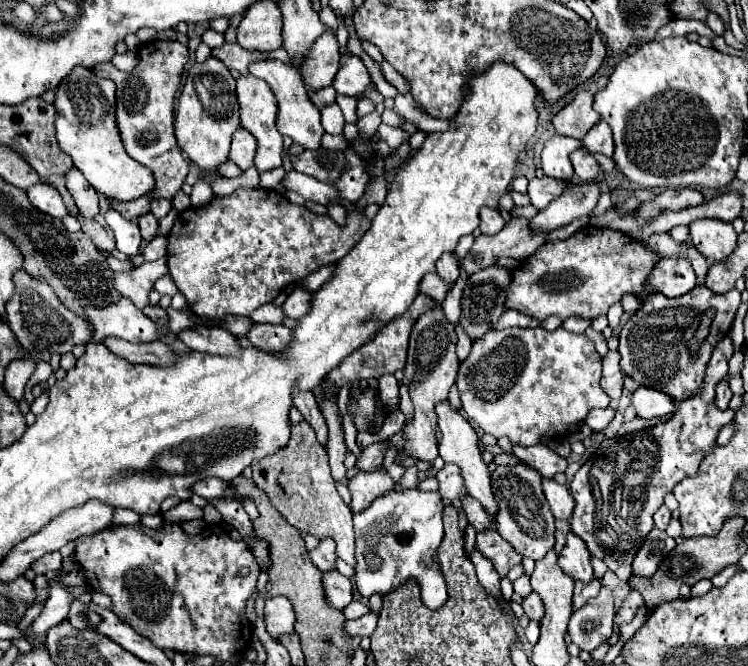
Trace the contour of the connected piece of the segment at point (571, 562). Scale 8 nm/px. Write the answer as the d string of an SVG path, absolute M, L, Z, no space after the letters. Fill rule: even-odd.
M573 533L567 535L567 543L559 553L559 567L563 573L567 573L575 581L589 583L593 579L593 567L591 567L591 555L587 553L587 547L579 537Z

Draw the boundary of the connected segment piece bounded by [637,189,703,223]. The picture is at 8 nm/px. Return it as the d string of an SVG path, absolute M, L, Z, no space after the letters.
M665 189L653 201L643 203L637 209L637 213L639 213L639 221L645 223L647 219L655 217L663 209L681 211L681 209L695 207L695 205L701 205L701 203L703 203L703 193L697 191L697 189Z

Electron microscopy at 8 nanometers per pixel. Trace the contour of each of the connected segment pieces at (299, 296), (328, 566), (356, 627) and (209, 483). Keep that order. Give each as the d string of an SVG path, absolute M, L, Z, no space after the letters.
M295 287L283 305L283 313L291 319L299 319L299 317L307 315L307 311L311 309L311 297L313 297L313 293L307 293L307 291Z
M323 539L317 549L309 551L311 555L311 561L323 571L333 571L335 569L335 561L337 561L337 555L335 555L335 541L333 539Z
M369 611L367 615L355 619L355 621L345 621L345 631L351 635L351 637L367 637L375 631L375 625L377 625L377 615L373 611Z
M205 477L203 481L197 481L191 491L195 495L201 495L201 497L205 497L205 499L211 501L211 499L223 497L227 489L229 489L229 483L225 483L221 479L215 479L215 477Z

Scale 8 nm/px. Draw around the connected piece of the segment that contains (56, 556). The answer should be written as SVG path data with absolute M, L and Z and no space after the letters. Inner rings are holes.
M53 551L53 553L45 553L41 559L31 563L31 569L39 575L43 573L51 573L51 571L59 571L61 569L61 553Z

